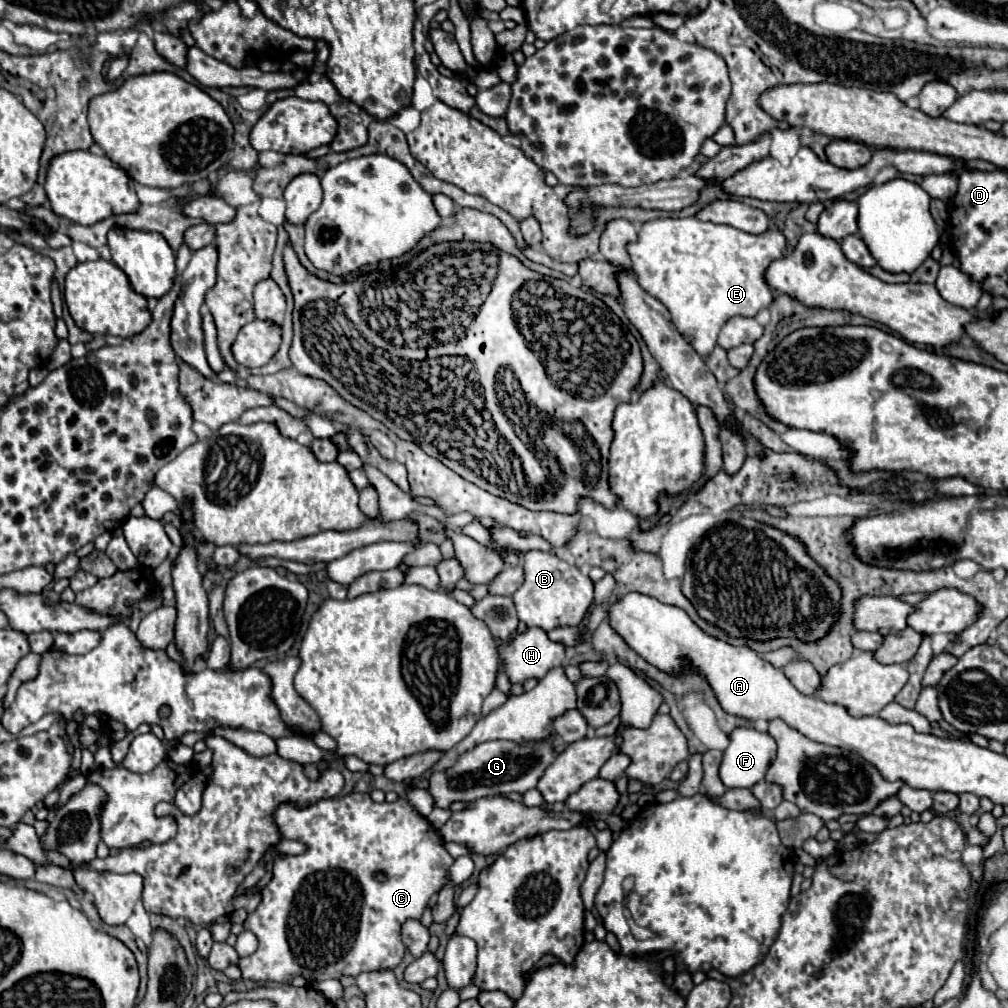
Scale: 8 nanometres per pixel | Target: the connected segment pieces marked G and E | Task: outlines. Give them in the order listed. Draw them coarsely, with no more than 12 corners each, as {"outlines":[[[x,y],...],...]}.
{"outlines":[[[486,741],[432,771],[434,805],[534,789],[556,759],[544,741]],[[642,223],[626,249],[700,357],[774,295],[778,229]]]}

